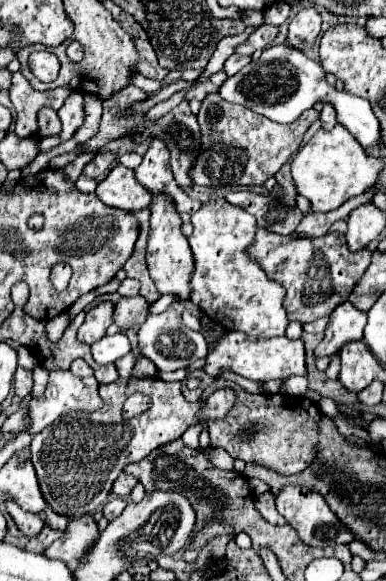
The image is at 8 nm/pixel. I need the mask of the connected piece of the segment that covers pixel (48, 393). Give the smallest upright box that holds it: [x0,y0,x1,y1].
[28,369,102,435]

